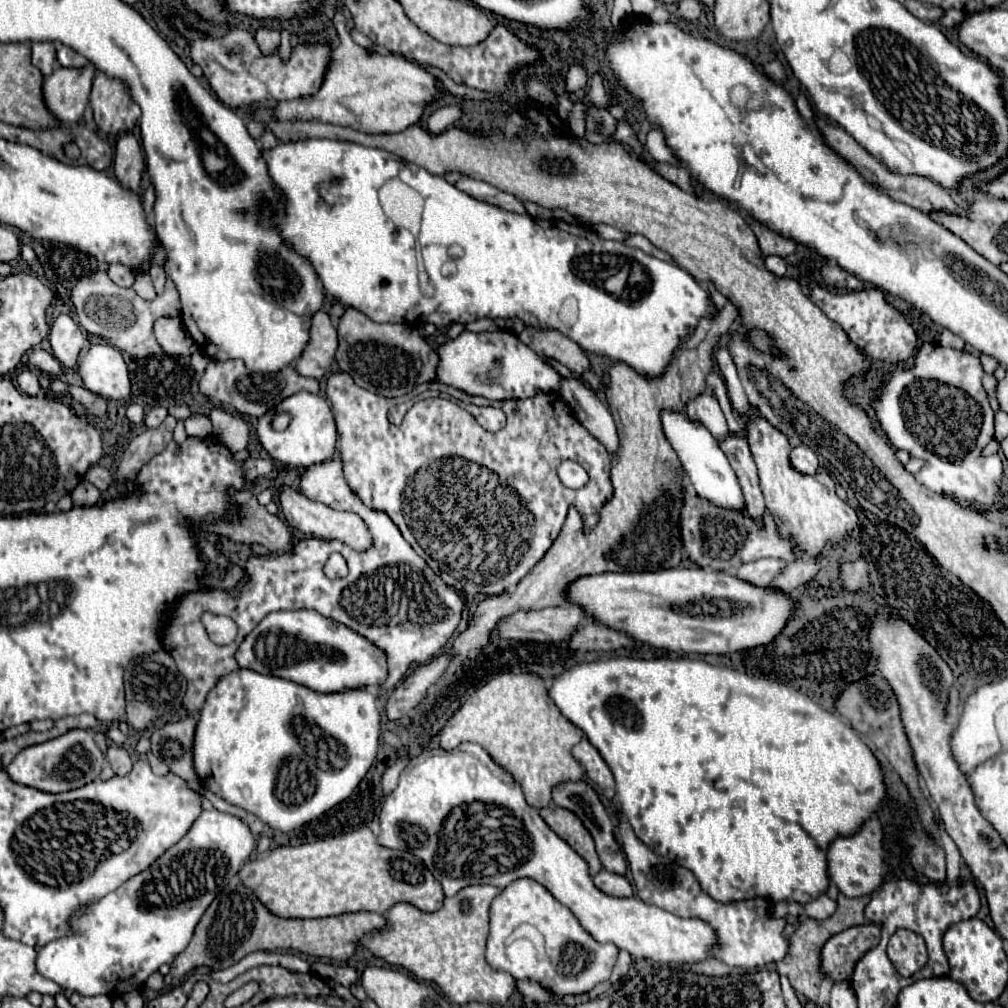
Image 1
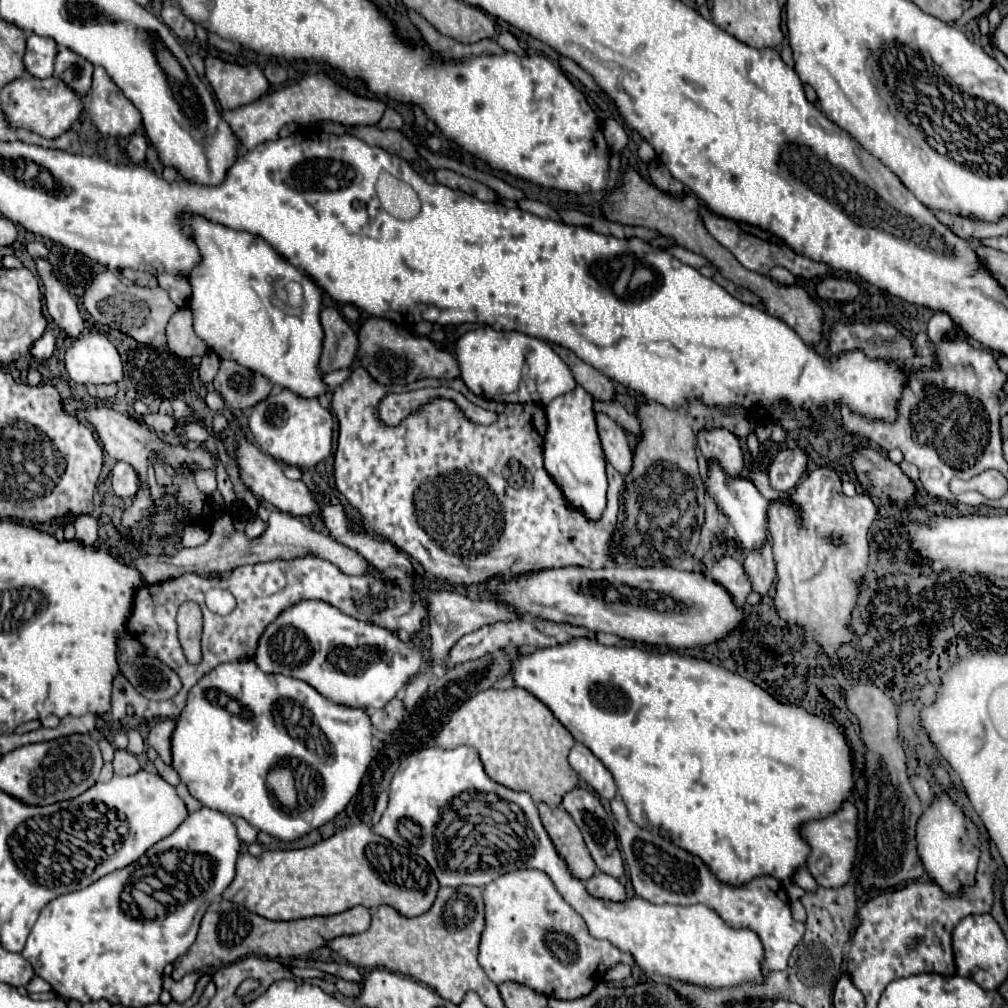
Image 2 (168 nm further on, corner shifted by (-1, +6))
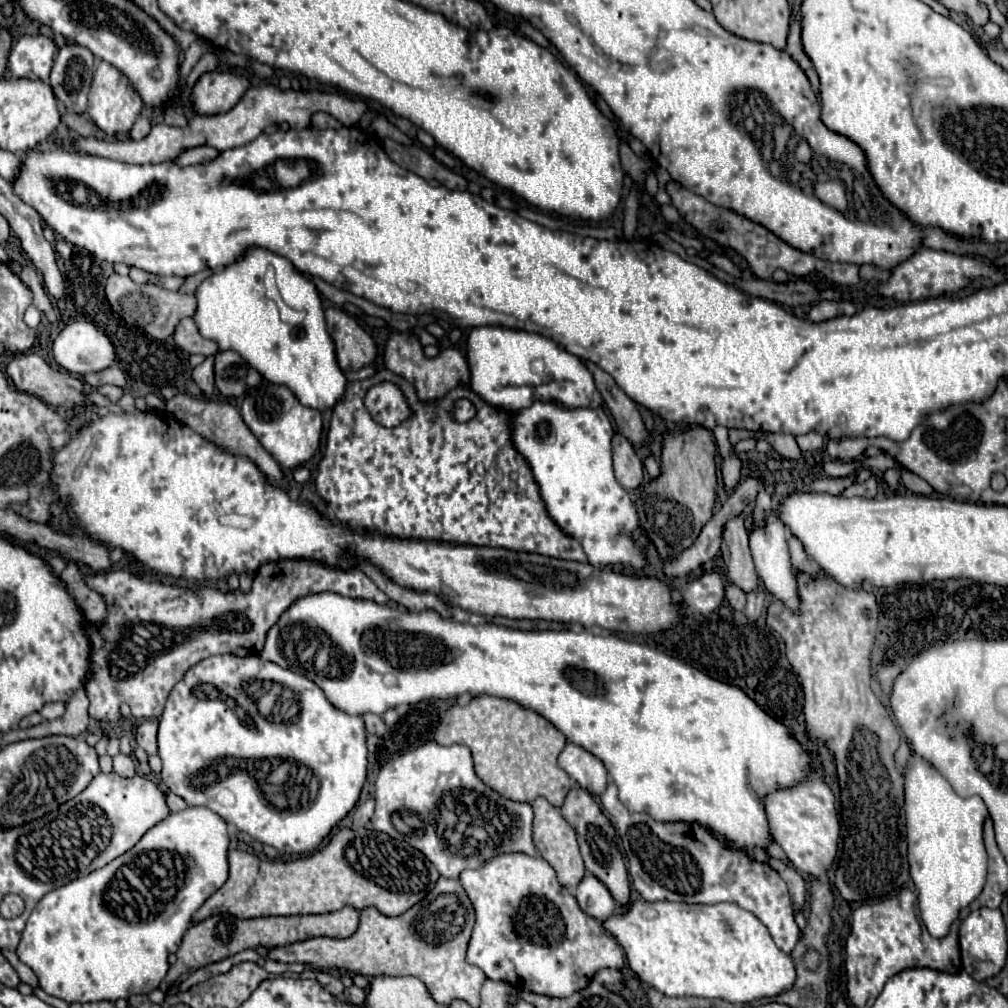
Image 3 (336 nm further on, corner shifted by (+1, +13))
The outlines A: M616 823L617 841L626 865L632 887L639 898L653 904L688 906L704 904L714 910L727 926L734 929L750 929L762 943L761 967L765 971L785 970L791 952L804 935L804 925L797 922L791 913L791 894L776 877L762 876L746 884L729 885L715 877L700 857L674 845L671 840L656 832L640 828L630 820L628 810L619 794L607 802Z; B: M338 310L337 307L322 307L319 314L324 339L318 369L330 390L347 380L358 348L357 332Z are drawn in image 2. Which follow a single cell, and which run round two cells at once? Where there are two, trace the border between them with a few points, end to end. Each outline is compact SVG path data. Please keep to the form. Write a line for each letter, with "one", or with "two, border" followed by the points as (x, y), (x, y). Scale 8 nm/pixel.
A: one
B: two, border (349, 368), (345, 367), (321, 373)

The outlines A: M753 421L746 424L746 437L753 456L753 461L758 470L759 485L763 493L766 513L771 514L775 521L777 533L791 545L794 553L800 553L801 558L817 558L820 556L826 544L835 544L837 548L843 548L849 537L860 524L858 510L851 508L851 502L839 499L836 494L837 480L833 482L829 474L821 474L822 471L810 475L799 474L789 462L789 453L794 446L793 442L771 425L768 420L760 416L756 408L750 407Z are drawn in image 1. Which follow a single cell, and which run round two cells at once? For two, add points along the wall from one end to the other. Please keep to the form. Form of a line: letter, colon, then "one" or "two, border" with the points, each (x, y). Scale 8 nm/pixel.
A: one

